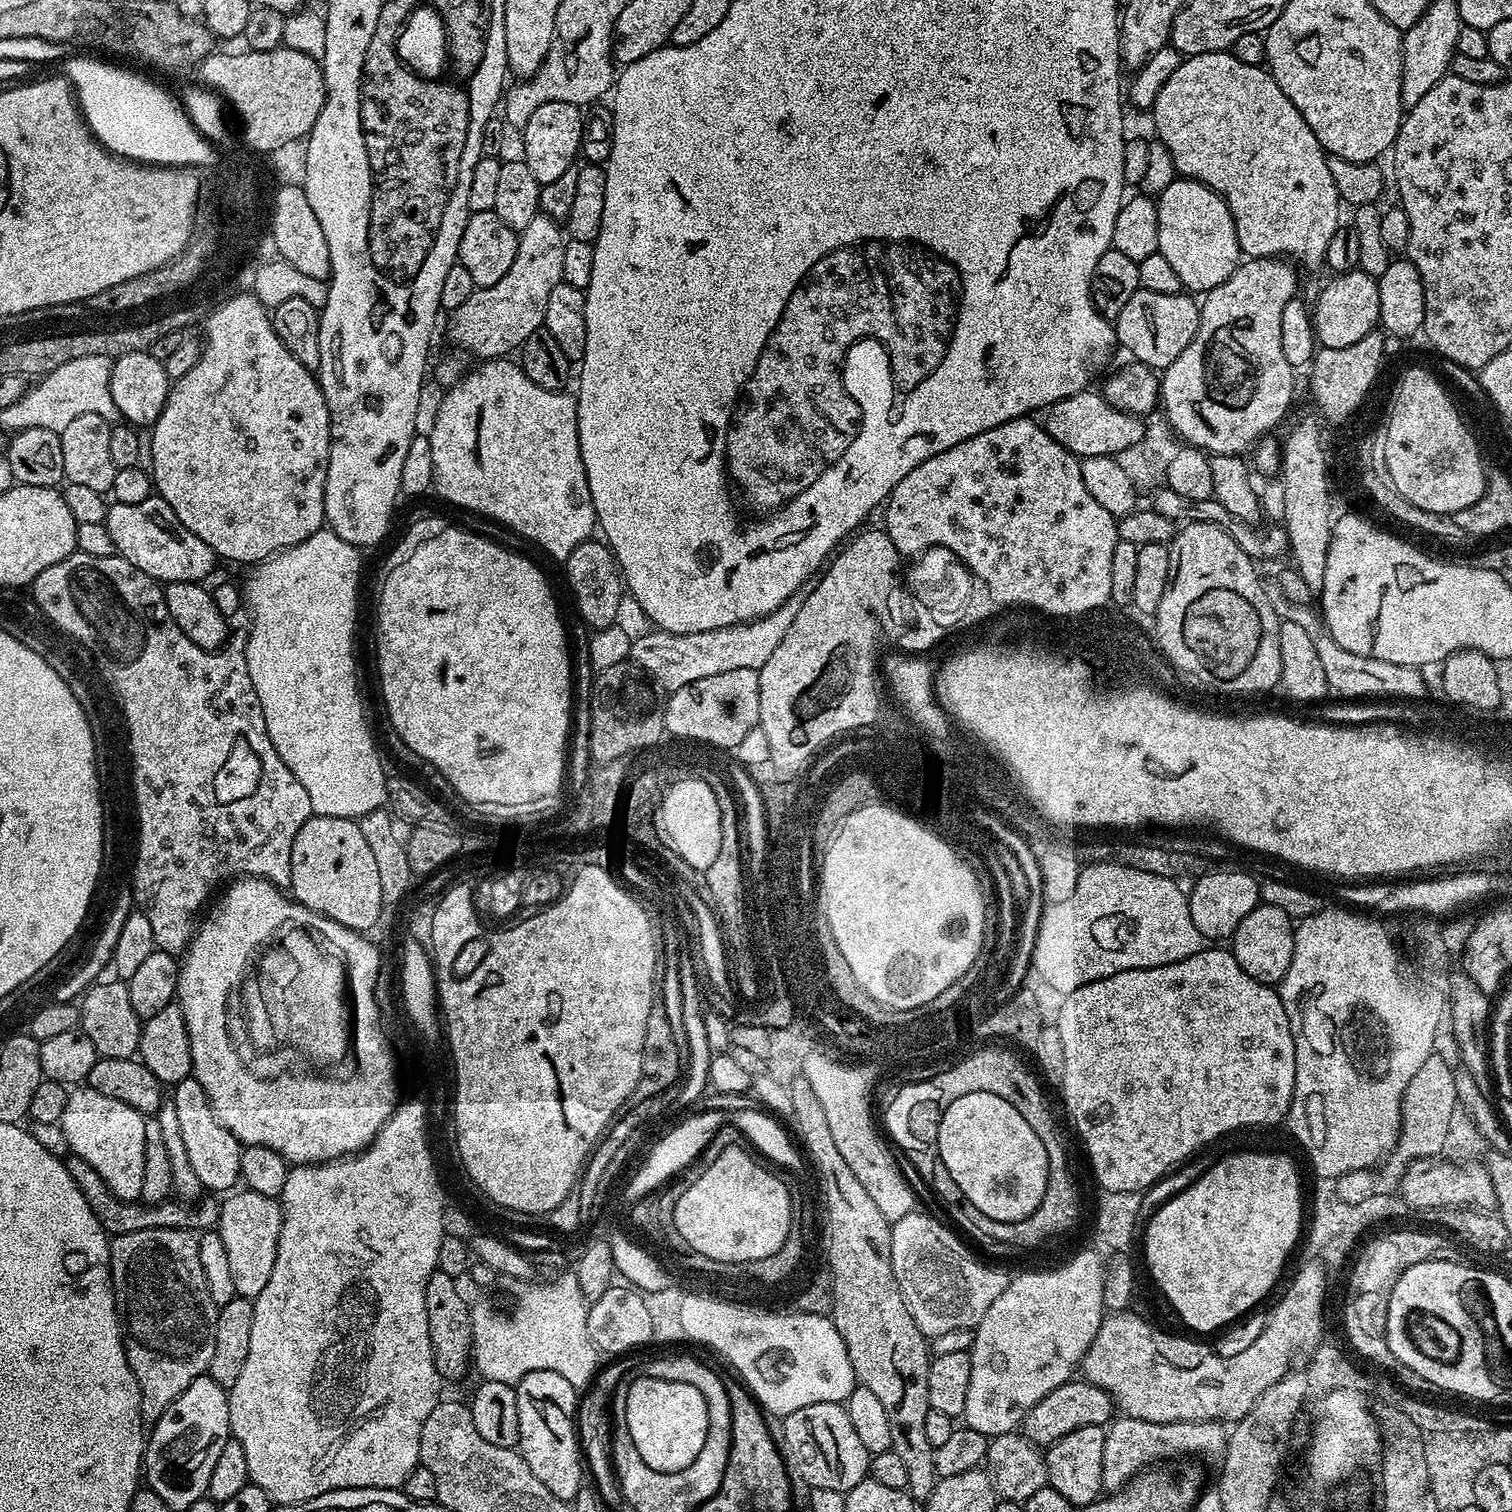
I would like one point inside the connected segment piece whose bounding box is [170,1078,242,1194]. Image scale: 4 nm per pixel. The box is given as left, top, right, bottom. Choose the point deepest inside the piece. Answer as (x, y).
(213, 1154)

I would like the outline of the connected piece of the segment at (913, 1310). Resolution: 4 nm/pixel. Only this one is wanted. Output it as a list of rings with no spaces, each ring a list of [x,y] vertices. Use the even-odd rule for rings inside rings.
[[[913,1210],[892,1224],[890,1262],[906,1306],[925,1338],[941,1338],[950,1330],[975,1329],[998,1294],[1006,1290],[1009,1273],[983,1264],[947,1223],[920,1211]]]

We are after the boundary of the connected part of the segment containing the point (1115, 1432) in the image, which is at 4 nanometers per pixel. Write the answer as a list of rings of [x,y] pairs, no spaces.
[[[1117,1415],[1107,1425],[1102,1446],[1102,1482],[1105,1489],[1119,1490],[1132,1479],[1140,1475],[1145,1466],[1157,1463],[1159,1456],[1176,1456],[1172,1458],[1200,1458],[1196,1456],[1216,1456],[1223,1453],[1228,1444],[1228,1432],[1225,1425],[1218,1420],[1187,1420],[1186,1422],[1146,1422],[1142,1418],[1130,1418]]]

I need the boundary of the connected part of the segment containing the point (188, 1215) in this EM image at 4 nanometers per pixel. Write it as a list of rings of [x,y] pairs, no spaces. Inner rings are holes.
[[[69,1155],[64,1160],[66,1170],[70,1170],[70,1178],[82,1190],[86,1202],[90,1202],[90,1210],[94,1210],[94,1218],[103,1226],[109,1237],[122,1234],[134,1234],[134,1230],[150,1230],[151,1228],[182,1228],[185,1230],[212,1230],[220,1222],[220,1204],[217,1201],[204,1200],[197,1208],[183,1208],[180,1204],[172,1204],[171,1199],[151,1206],[143,1202],[120,1200],[108,1189],[102,1174],[90,1166],[90,1162],[82,1162],[82,1158]]]

